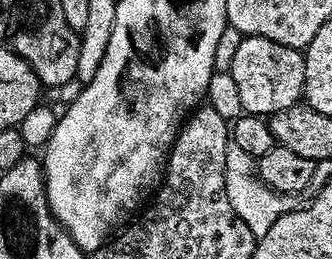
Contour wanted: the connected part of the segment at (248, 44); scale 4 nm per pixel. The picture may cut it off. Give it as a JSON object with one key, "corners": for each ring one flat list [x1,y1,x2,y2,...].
{"corners":[[243,37,229,70,240,91,243,111,247,115,269,116,299,105,303,101,305,63,302,50,293,50,291,46,276,44,276,40,267,38]]}

